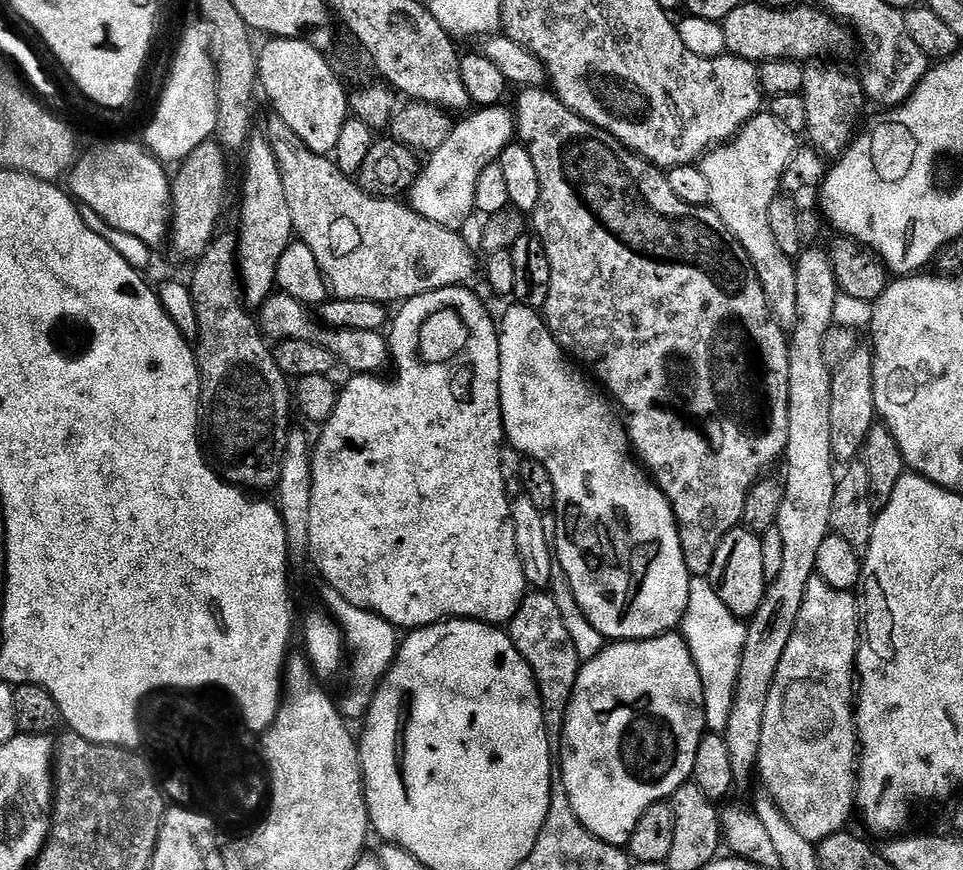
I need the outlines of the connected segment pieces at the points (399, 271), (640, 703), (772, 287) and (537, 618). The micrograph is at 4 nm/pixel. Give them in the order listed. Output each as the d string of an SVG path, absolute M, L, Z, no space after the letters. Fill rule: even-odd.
M273 122L268 128L266 139L271 144L274 154L278 158L278 166L282 174L282 186L286 190L286 202L290 202L290 218L295 235L298 237L299 243L310 246L310 250L316 259L316 266L321 277L328 279L328 288L332 291L331 295L338 300L373 300L385 306L392 306L392 303L403 302L421 296L427 292L442 291L443 288L455 288L465 283L464 279L472 272L472 256L468 253L466 245L460 241L462 238L460 232L450 232L440 225L434 225L430 221L424 220L416 212L412 211L405 203L399 204L401 201L396 198L377 198L370 196L352 181L341 169L337 168L335 163L328 156L317 156L316 153L305 148L296 135L288 129L287 126L279 122Z
M665 634L649 640L622 640L609 643L593 660L585 660L579 665L574 679L576 679L576 685L572 688L568 709L564 712L564 744L568 749L564 752L562 787L568 795L572 813L580 819L580 824L587 832L591 832L597 840L602 840L605 844L624 846L632 831L637 831L645 812L655 809L659 800L667 801L682 785L689 783L694 770L694 758L698 754L700 737L706 732L705 714L700 701L702 696L701 678L685 647L685 641L679 635ZM630 692L632 692L632 700L636 704L634 718L648 714L648 726L652 726L652 728L648 728L648 734L650 734L650 730L656 730L656 732L652 732L656 738L648 736L648 748L654 750L652 754L656 754L656 752L668 754L668 762L664 758L664 768L668 768L668 770L664 770L664 774L660 776L660 782L648 790L648 800L644 800L642 804L632 802L634 806L628 802L614 802L614 800L622 800L622 798L610 798L614 792L614 786L608 788L608 784L606 786L600 784L598 782L600 778L596 778L592 784L582 782L582 776L594 776L594 774L600 776L600 768L596 768L596 766L606 766L608 770L612 770L612 758L608 752L610 746L604 746L604 742L602 742L602 734L604 734L602 728L606 728L606 724L608 724L606 714L612 708L612 702L614 702L614 708L618 708L620 706L618 700L630 700Z
M757 115L756 119L751 121L750 126L745 127L739 136L729 140L727 144L713 148L699 161L698 167L702 170L702 174L706 174L706 182L710 182L710 198L708 199L710 208L720 215L720 220L728 227L729 234L744 247L744 252L748 255L749 262L752 263L751 271L755 279L760 281L772 316L781 325L788 326L798 316L796 313L796 265L776 245L774 234L768 225L768 211L781 191L784 172L796 157L798 136L782 123L779 115L764 115Z
M532 590L521 599L516 615L507 625L506 631L512 638L512 645L522 654L522 658L532 667L537 681L554 680L566 672L575 673L578 659L570 635L566 632L562 614L555 605L555 598L544 590Z

